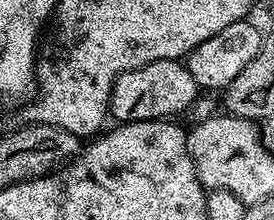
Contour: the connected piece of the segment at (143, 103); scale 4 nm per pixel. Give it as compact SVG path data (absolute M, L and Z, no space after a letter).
M181 60L147 62L135 70L119 74L113 83L109 99L109 116L117 122L139 122L140 120L164 120L175 118L179 112L188 113L199 98L199 89L191 70Z

